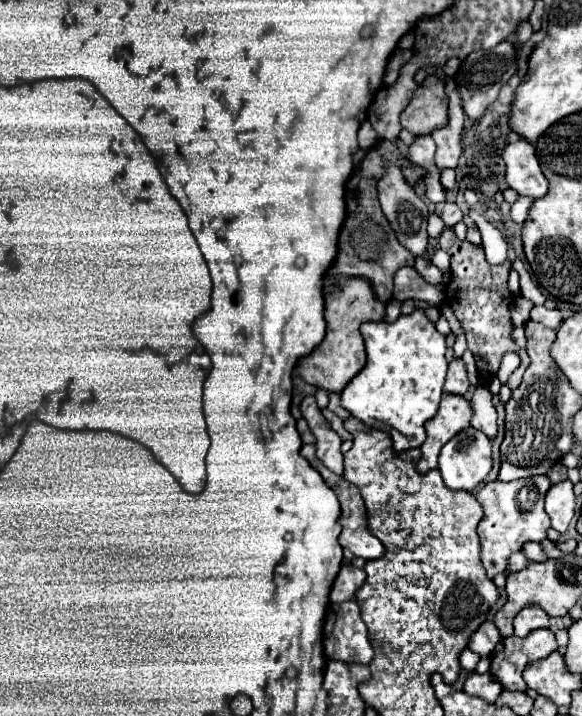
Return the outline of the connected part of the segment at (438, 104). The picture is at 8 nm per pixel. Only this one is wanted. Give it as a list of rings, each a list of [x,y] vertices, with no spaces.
[[[428,76],[416,90],[412,102],[402,112],[402,128],[416,136],[432,134],[432,130],[448,124],[448,98],[444,84],[436,76]]]

